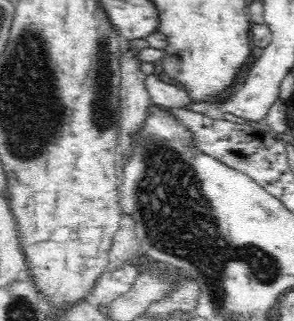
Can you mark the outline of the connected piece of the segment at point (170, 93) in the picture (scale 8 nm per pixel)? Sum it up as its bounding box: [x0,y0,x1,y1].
[143,74,198,109]

